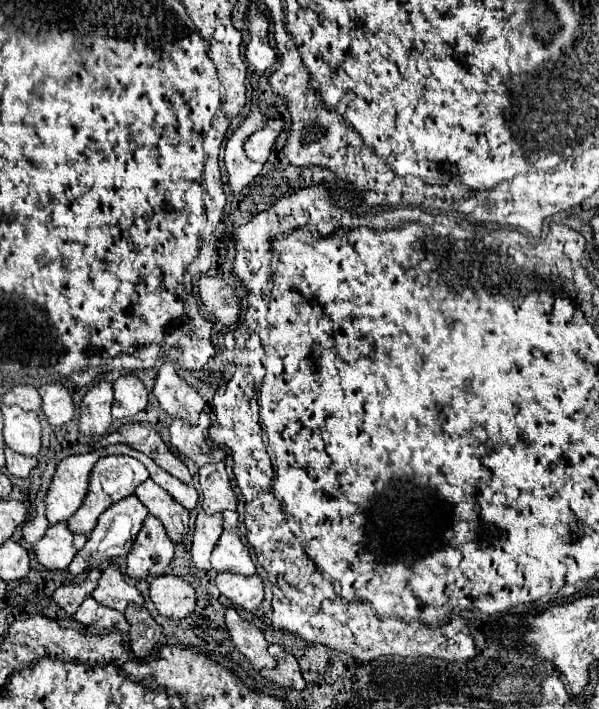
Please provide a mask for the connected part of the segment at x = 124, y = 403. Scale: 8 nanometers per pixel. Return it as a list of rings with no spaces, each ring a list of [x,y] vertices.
[[[123,374],[117,378],[113,384],[115,390],[115,402],[113,402],[113,418],[131,418],[137,412],[141,412],[147,406],[147,388],[145,384],[133,376],[133,374]]]

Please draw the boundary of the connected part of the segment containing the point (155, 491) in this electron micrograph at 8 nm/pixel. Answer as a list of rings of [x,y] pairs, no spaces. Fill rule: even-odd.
[[[151,478],[145,480],[137,490],[137,498],[147,506],[149,514],[157,516],[173,542],[181,542],[189,532],[189,510],[181,508],[177,500],[173,500],[159,484],[155,484]]]

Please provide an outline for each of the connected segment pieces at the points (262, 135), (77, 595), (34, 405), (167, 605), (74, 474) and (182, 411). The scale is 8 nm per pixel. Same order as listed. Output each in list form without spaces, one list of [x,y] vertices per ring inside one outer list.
[[[273,118],[269,120],[269,124],[255,132],[247,142],[245,142],[245,152],[251,160],[255,162],[261,162],[265,164],[267,158],[271,156],[273,152],[273,144],[275,144],[275,138],[281,134],[281,130],[285,128],[285,122],[281,118]]]
[[[89,570],[89,576],[79,584],[69,584],[63,588],[57,588],[53,592],[53,600],[69,614],[73,616],[77,608],[81,606],[81,600],[85,600],[93,588],[97,588],[97,580],[101,578],[101,570]]]
[[[19,384],[15,388],[11,388],[5,396],[3,396],[3,404],[5,406],[11,406],[11,404],[17,404],[25,410],[31,410],[31,412],[39,412],[41,410],[41,396],[37,392],[35,386],[27,386],[27,384]]]
[[[157,576],[151,582],[151,600],[159,614],[179,620],[195,610],[197,594],[195,588],[179,576]]]
[[[107,448],[69,456],[59,462],[53,482],[47,492],[47,520],[49,524],[65,522],[85,500],[89,488],[89,472],[93,470],[99,458],[107,456]]]
[[[165,362],[159,368],[153,394],[167,414],[189,420],[193,424],[197,422],[199,412],[203,410],[203,400],[199,392],[177,374],[171,362]]]

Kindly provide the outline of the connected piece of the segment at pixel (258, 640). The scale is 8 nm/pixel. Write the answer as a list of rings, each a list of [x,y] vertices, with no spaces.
[[[235,608],[227,610],[225,624],[227,624],[227,630],[229,630],[237,650],[241,654],[245,654],[257,670],[275,668],[277,666],[277,660],[267,652],[269,644],[263,638],[263,632],[255,624],[245,622]]]

